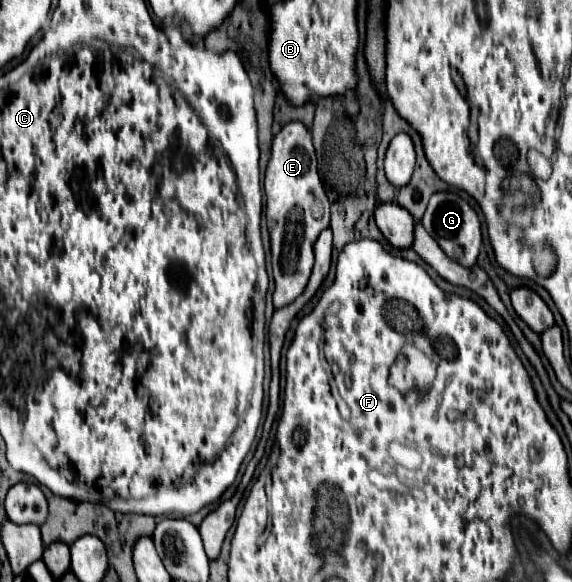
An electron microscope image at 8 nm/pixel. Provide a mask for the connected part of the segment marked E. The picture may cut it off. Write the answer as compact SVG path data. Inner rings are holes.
M288 122L272 142L272 158L264 178L266 218L272 240L272 276L276 280L274 306L292 304L306 288L314 266L314 242L330 226L330 202L318 174L312 132L302 122Z

